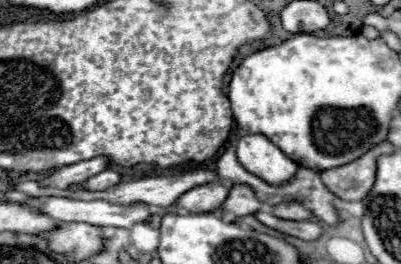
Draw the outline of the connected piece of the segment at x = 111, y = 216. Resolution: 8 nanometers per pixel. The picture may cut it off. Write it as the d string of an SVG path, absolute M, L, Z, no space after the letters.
M35 198L25 202L33 210L49 214L57 222L87 222L93 226L131 228L137 222L151 222L149 204L109 204L107 200L71 200L71 198Z

